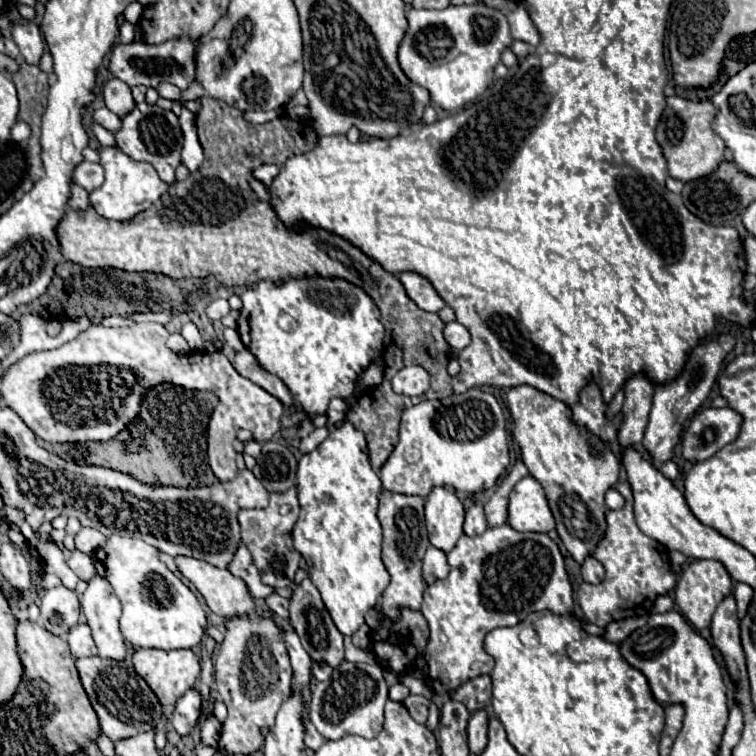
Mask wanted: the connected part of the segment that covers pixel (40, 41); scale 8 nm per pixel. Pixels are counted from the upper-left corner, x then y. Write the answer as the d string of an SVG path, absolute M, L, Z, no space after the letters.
M32 21L20 23L12 29L12 37L14 37L24 61L30 65L38 65L38 61L44 53L44 37L42 37L38 25L34 25Z

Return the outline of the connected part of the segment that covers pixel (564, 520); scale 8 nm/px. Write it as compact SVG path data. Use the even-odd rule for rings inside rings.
M530 385L512 387L506 393L506 403L514 419L512 435L520 447L520 457L530 475L546 491L550 511L556 519L556 531L564 547L582 563L604 537L604 493L618 481L620 461L606 443L572 421L572 411L566 403Z

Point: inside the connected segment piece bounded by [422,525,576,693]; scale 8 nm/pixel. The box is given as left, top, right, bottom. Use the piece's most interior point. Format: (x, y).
(497, 579)

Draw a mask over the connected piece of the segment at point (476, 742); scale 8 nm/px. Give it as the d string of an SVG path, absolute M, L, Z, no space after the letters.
M474 711L468 719L468 747L474 755L480 755L488 743L488 711Z

